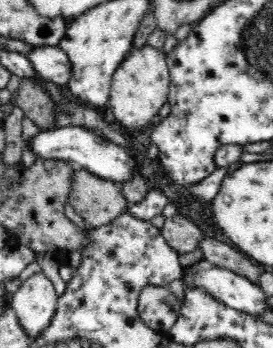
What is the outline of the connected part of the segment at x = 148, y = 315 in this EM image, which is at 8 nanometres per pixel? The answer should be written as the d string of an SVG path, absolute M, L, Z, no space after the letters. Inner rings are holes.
M148 286L138 296L141 321L156 332L168 332L178 319L181 302L168 287Z

